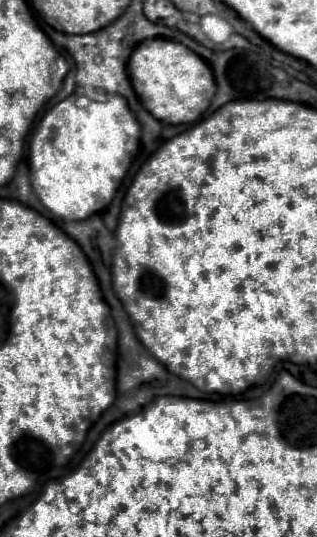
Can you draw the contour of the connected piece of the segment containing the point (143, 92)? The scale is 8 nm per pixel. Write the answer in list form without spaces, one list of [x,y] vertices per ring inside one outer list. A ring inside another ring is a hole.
[[[168,39],[142,41],[128,61],[128,77],[146,111],[158,121],[170,125],[198,121],[216,93],[214,75],[206,61],[188,47]]]

